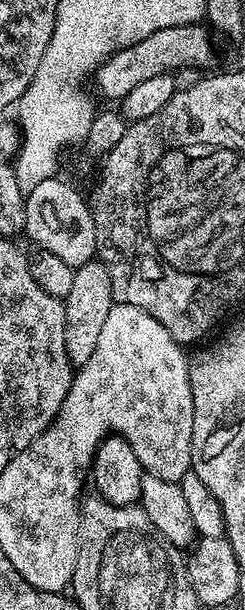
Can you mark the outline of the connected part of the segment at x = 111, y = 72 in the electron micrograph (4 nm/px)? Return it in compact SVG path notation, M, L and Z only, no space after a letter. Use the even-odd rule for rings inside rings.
M205 24L181 25L180 27L164 27L160 31L152 31L148 39L140 39L140 43L132 43L132 47L124 47L116 51L94 70L92 82L98 88L99 98L107 97L107 102L118 103L132 87L152 79L152 75L173 74L174 69L182 69L185 65L191 65L198 71L206 71L211 68L214 61L214 49L210 46L212 33Z

